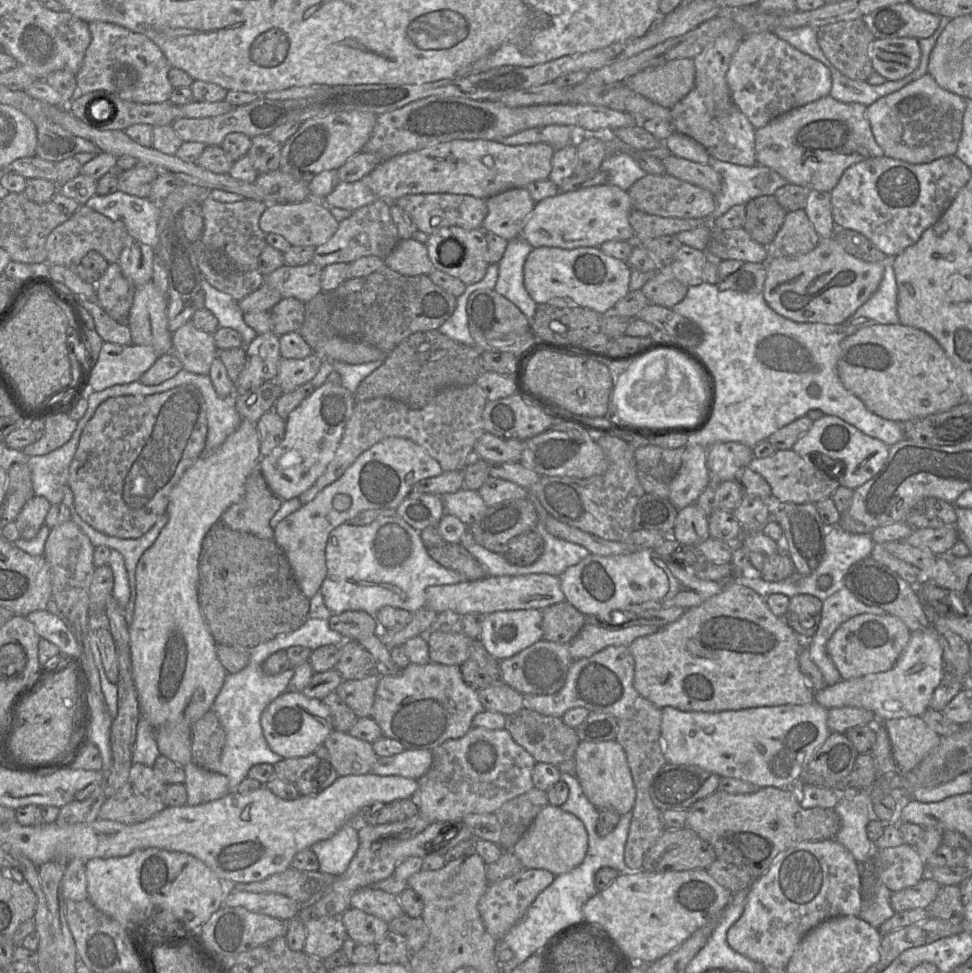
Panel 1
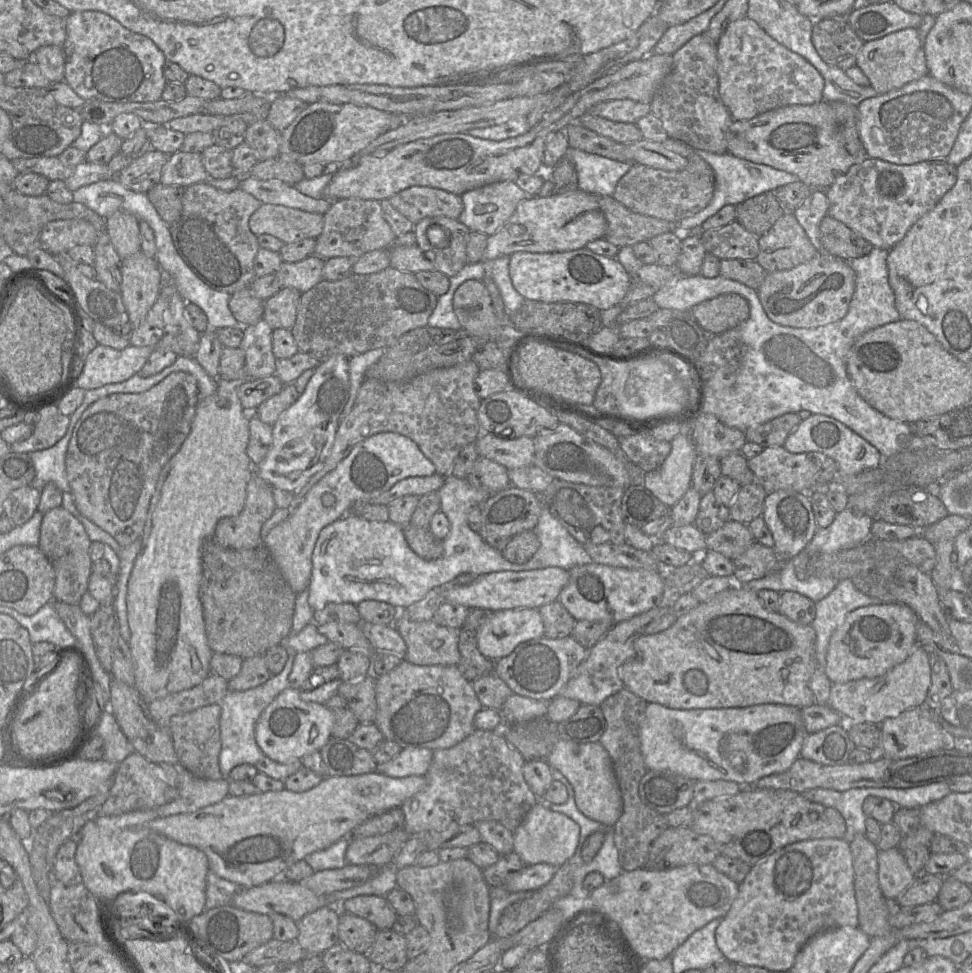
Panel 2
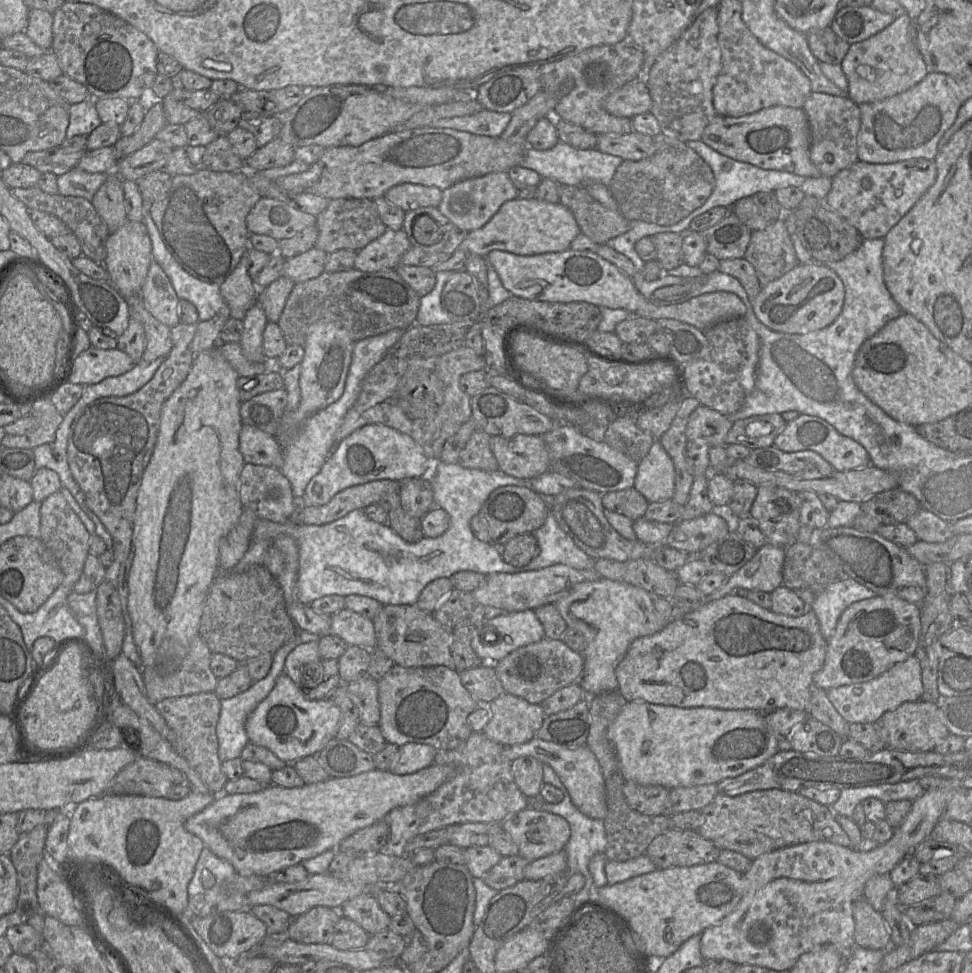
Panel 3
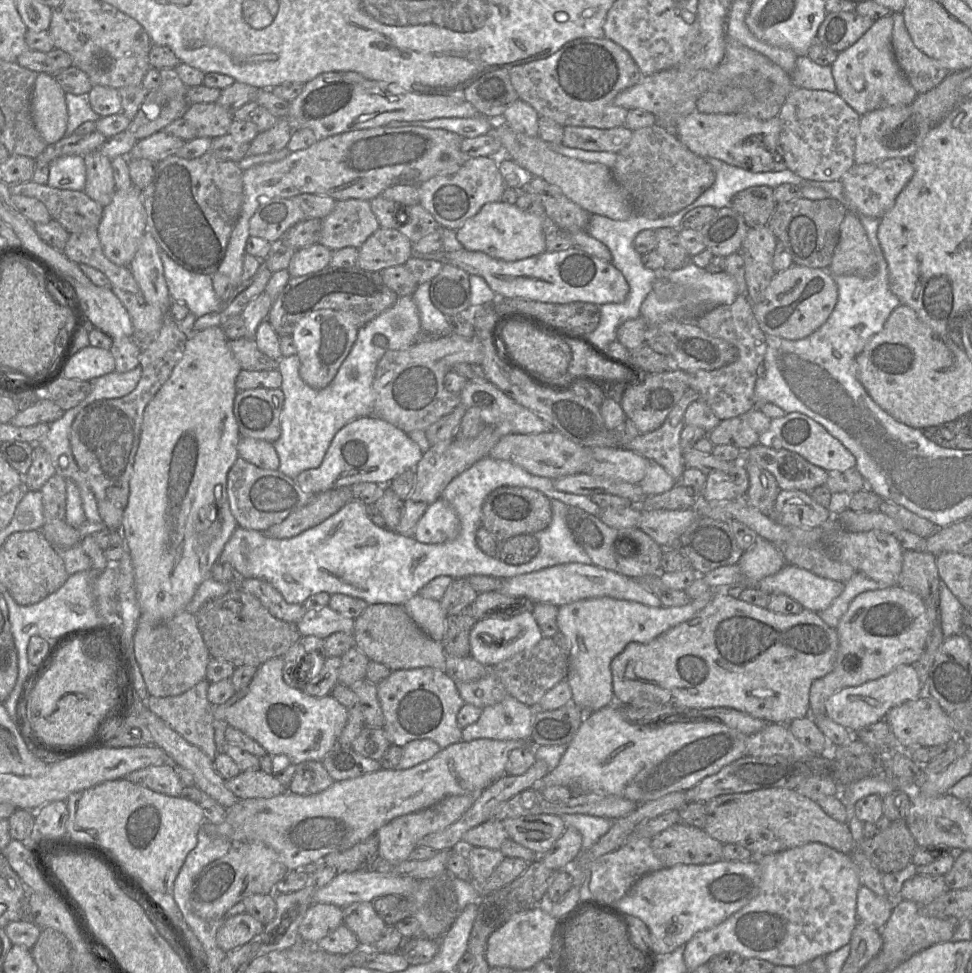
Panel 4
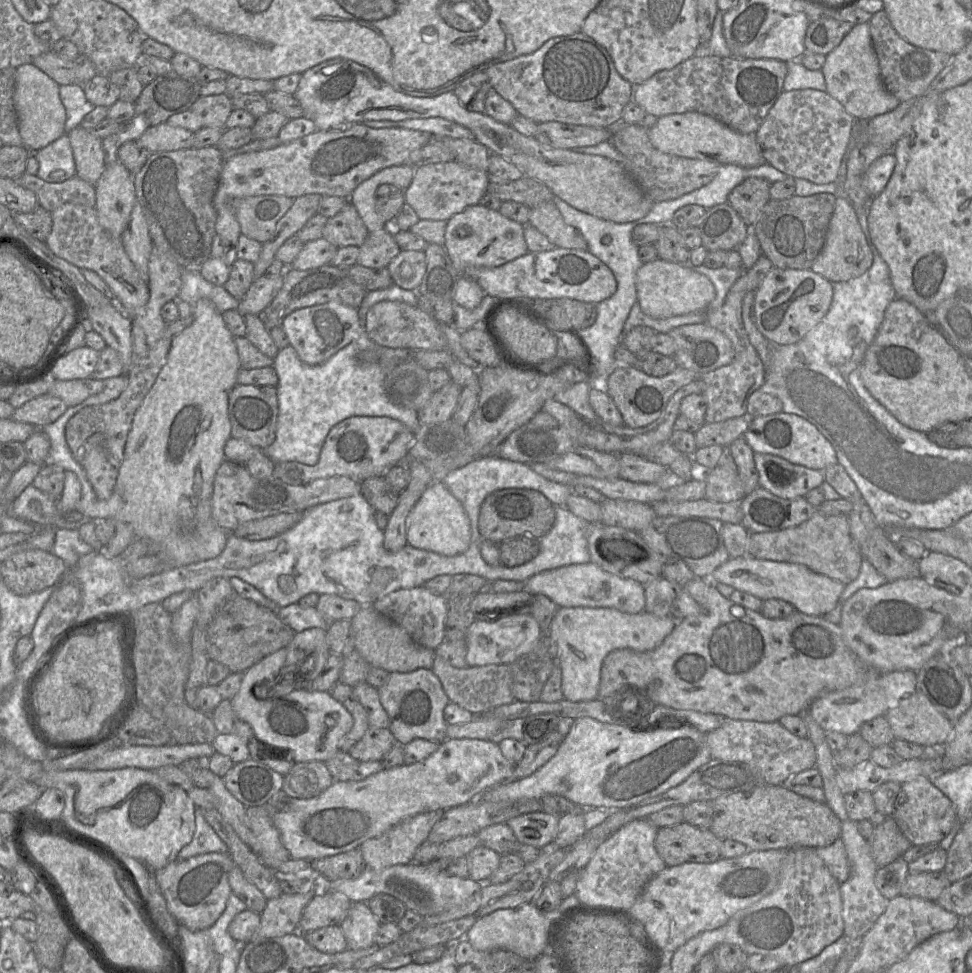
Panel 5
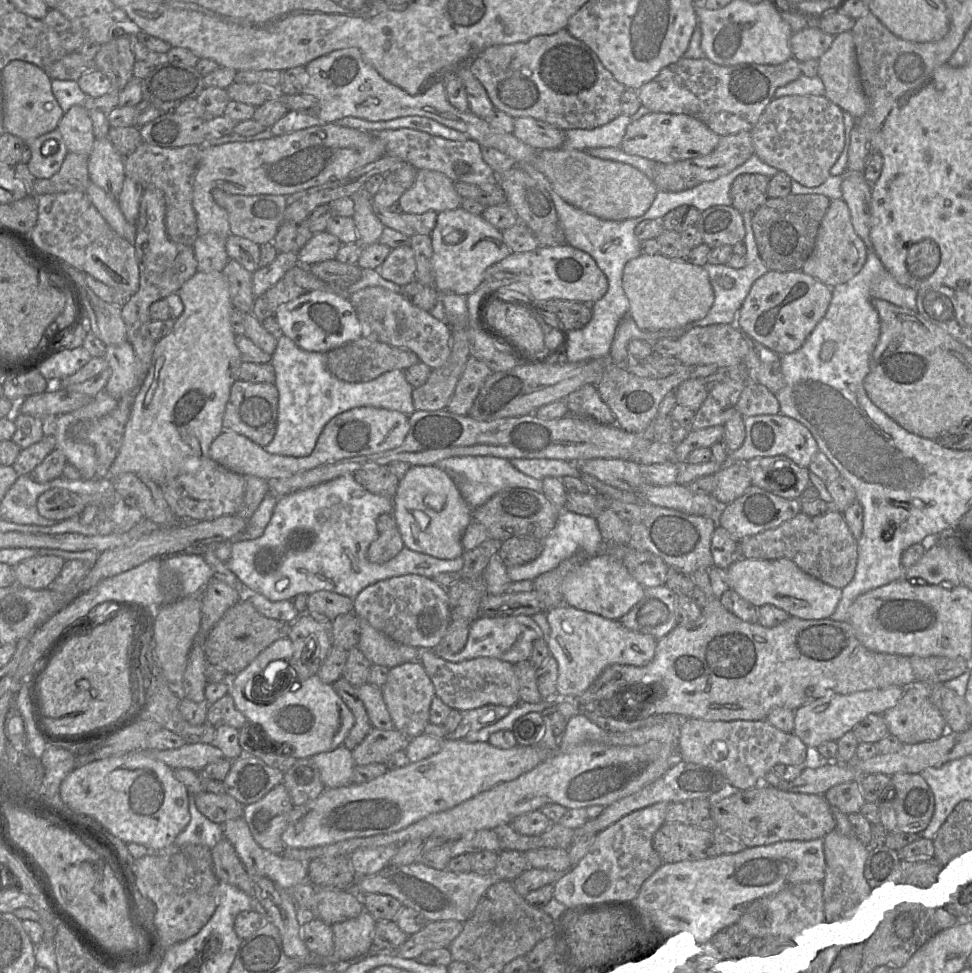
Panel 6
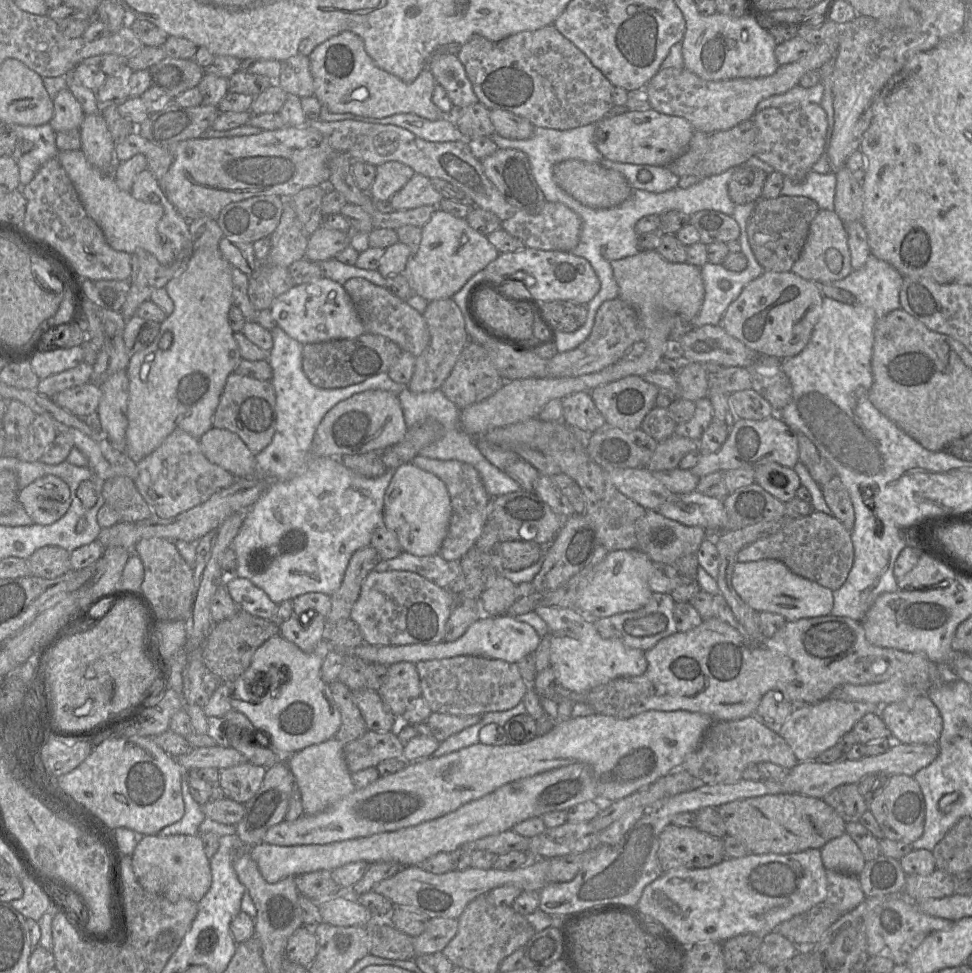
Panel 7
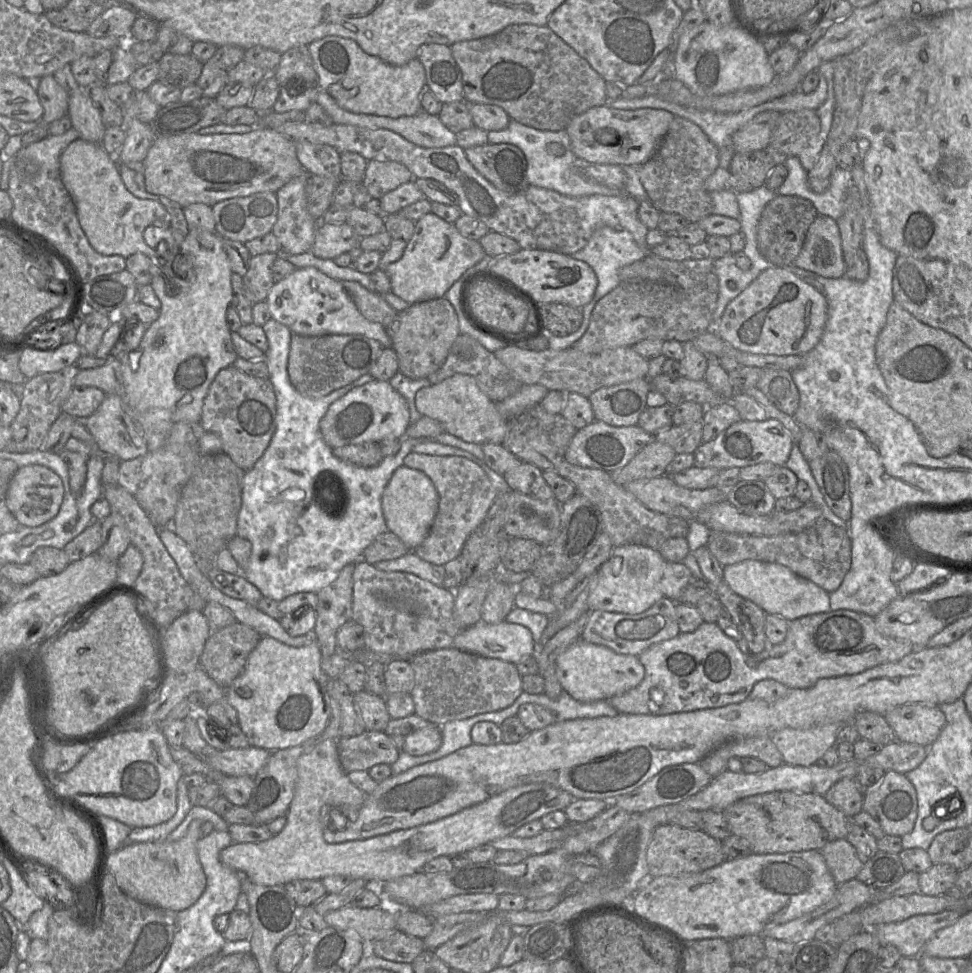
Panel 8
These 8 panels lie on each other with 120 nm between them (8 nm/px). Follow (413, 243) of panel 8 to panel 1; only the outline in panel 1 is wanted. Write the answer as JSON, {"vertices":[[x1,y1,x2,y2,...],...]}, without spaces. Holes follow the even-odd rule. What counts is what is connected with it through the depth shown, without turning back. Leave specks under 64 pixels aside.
{"vertices":[[610,184,559,192,555,196,535,203,519,236,533,248,545,246,575,249,599,247,604,242,612,240,633,242,634,231,629,223,632,210,628,192]]}

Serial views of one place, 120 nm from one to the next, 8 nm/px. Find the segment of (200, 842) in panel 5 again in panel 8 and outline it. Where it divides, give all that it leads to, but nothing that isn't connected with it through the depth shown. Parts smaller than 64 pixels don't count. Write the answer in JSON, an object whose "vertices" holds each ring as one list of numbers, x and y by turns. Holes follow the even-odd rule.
{"vertices":[[184,775,178,781,177,785,177,811,172,818,166,822,150,827,132,828,124,841,124,846,137,843,157,842,157,841,177,841,187,832,192,819,188,819,194,808,203,806,192,805,188,787,184,781]]}

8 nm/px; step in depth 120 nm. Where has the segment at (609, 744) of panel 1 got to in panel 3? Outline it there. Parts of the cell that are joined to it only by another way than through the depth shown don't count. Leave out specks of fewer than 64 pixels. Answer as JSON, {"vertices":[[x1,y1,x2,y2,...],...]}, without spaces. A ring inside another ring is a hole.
{"vertices":[[535,737,526,743,504,746,503,752,504,757,510,762,521,756,531,756,542,763,549,764,564,784,572,803,580,812,593,819,605,819,608,812,605,781,599,762,588,746,568,748]]}

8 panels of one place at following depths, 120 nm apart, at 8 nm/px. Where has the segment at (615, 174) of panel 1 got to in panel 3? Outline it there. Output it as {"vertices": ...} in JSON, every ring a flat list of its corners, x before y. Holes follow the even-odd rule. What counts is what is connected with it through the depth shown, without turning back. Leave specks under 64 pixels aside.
{"vertices":[[559,141,549,150,536,150,528,147,519,166,535,171,542,179,552,179,559,185,584,187,590,183,601,183,609,187,617,168,623,161,617,156,605,154,597,149,576,149]]}

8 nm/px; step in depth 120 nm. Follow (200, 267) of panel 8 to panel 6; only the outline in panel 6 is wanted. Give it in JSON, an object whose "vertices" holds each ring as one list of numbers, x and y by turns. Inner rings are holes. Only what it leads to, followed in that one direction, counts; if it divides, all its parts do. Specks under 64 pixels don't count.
{"vertices":[[197,271,177,293,184,306,183,312,175,319,172,331,157,340,151,367,135,397,121,447,108,476,103,478,111,480,131,472,161,485,176,477,188,459,209,457,211,443,223,431,226,404,242,364,230,322,233,306,228,282,222,272]]}

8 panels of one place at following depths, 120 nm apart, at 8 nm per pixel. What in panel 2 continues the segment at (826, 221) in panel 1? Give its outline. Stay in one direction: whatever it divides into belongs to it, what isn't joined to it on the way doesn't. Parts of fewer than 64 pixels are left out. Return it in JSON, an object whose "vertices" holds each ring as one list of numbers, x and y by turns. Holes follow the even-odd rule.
{"vertices":[[812,190,809,196,792,213,803,227,813,246,820,251,819,225,822,219,828,215,826,191]]}

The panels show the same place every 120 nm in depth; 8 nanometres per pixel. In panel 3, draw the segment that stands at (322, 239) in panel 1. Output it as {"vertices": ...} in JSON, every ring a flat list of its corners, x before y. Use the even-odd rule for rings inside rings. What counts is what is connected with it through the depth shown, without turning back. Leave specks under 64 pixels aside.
{"vertices":[[264,197,260,198,246,217,250,235,266,235,277,241,291,238,316,223,316,216,297,210,280,200]]}

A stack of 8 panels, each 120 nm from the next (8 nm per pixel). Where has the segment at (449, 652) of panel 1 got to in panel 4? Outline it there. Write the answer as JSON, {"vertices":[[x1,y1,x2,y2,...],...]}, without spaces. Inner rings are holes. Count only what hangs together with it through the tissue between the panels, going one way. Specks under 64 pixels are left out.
{"vertices":[[375,603,354,619,354,646,370,661,384,664,391,671,432,667,445,671,446,653,442,641,431,639,409,616,403,605]]}

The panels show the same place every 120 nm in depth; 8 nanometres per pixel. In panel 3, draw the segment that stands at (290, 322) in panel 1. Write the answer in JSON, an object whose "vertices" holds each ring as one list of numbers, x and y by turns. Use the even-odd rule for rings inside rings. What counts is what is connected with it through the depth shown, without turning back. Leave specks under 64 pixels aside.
{"vertices":[[282,275,268,286,259,289,257,302,264,310,268,321,277,323,294,282]]}

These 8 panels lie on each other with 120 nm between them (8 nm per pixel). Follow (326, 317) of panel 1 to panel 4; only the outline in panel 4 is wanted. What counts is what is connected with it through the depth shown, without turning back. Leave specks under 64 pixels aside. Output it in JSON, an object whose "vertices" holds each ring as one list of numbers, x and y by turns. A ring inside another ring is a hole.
{"vertices":[[353,266,350,268,326,268,304,276,291,277,281,293,274,299,267,321,281,336,291,336,295,325,311,312,333,309,350,314,358,328,390,308,398,299,383,281,379,272,367,271]]}

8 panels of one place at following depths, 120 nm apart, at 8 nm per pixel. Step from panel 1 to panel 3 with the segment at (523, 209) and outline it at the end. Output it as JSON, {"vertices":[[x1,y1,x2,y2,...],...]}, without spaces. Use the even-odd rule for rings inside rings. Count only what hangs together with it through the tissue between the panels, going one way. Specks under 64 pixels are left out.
{"vertices":[[494,172,481,177,466,179,442,191,437,209,458,229,471,232,482,228,509,200,517,198,518,189,505,172]]}

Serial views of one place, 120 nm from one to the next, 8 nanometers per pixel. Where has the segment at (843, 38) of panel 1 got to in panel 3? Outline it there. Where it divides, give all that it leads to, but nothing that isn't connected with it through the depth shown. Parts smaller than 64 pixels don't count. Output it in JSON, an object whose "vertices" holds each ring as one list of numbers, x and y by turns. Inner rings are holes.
{"vertices":[[829,26,811,30,807,34,809,48,818,62,841,64,850,45,840,38]]}

